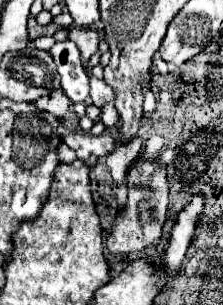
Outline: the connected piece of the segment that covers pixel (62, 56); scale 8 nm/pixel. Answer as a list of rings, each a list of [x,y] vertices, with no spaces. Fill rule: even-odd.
[[[62,41],[54,43],[54,47],[48,51],[58,67],[60,73],[60,87],[64,93],[70,97],[72,103],[76,101],[86,101],[88,99],[88,77],[80,59],[80,51],[76,43],[72,41]]]

